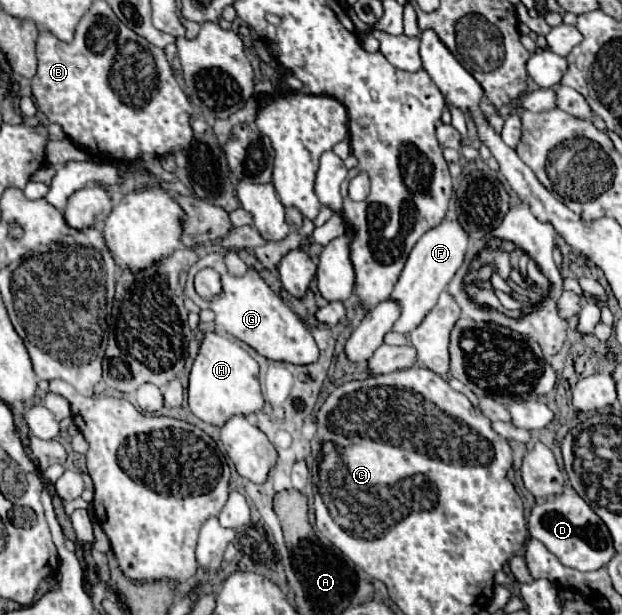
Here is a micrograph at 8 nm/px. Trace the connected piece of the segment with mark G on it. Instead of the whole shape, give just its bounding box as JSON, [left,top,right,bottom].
[185,254,319,364]

